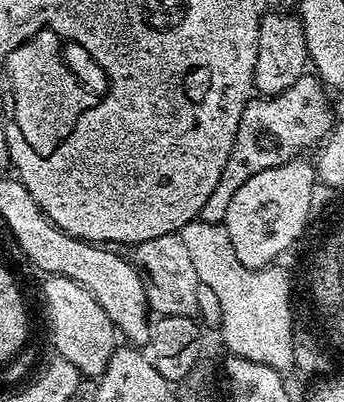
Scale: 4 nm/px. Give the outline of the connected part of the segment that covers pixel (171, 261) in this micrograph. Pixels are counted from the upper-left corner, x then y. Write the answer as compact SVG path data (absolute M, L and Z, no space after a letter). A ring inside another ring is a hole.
M168 232L159 234L159 238L147 238L132 245L131 252L131 263L141 276L150 309L157 316L198 315L198 289L202 283L199 274L195 274L195 265L187 255L187 246L183 246L180 235Z

